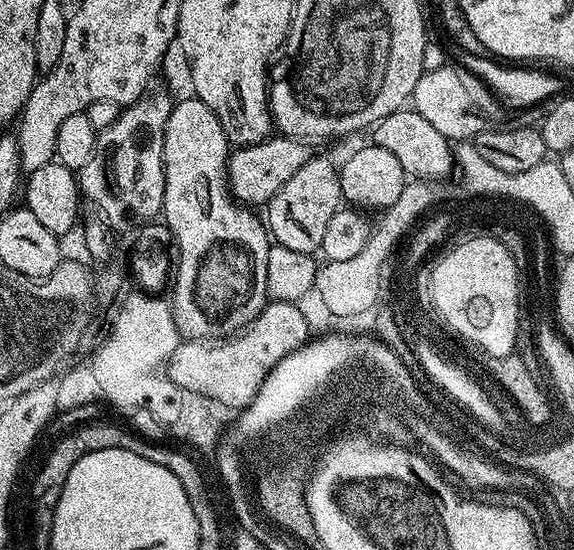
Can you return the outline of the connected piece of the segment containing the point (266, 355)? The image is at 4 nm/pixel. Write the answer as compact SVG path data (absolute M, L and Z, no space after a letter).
M270 300L259 311L259 315L253 318L244 329L224 339L214 339L212 341L189 339L178 344L177 350L168 359L167 372L169 379L185 392L208 398L209 401L224 407L226 410L240 411L247 408L251 401L255 399L260 385L267 379L268 373L275 365L309 341L310 337L309 323L304 317L304 311L300 304L291 301Z

